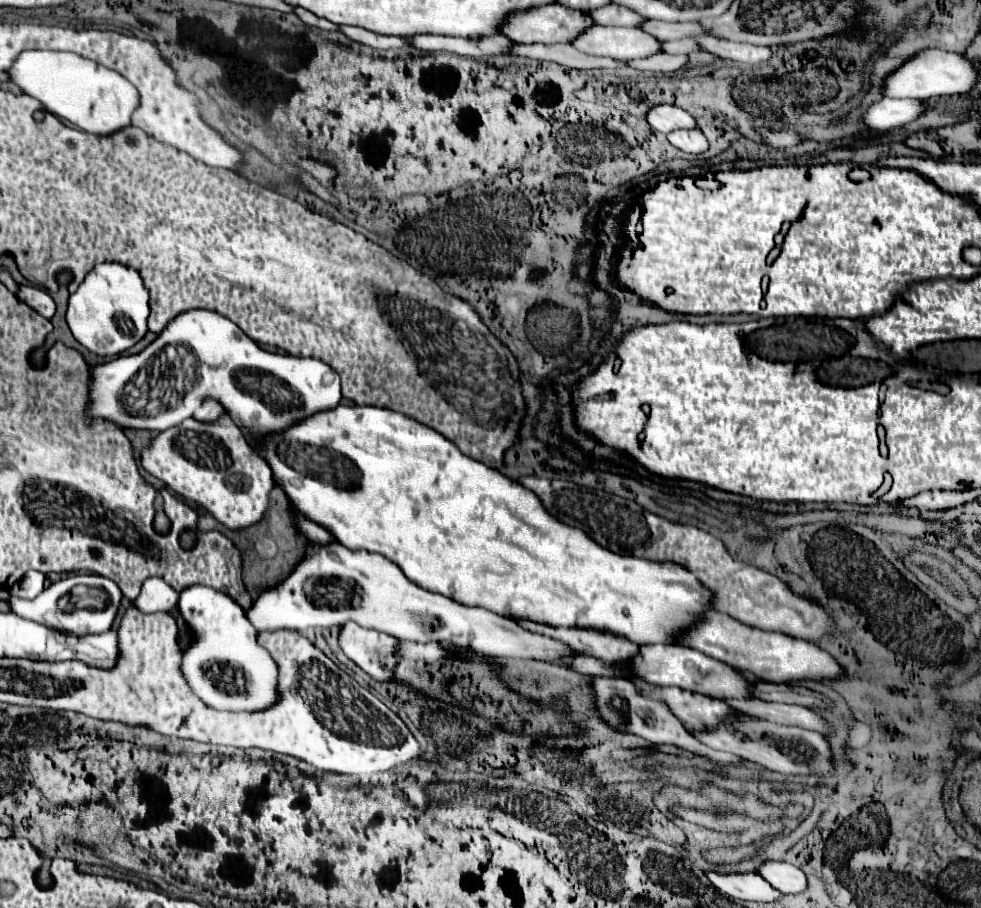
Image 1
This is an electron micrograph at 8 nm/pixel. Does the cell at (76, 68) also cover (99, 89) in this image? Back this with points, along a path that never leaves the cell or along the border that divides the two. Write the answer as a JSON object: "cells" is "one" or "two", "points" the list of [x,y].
{"cells":"one","points":[[87,80]]}

